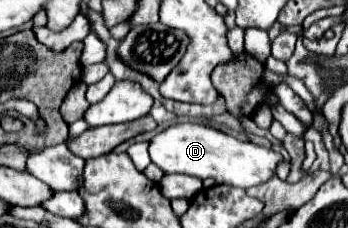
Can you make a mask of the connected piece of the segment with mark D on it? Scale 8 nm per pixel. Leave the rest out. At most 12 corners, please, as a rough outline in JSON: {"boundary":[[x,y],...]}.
{"boundary":[[202,123],[150,141],[164,173],[240,189],[266,183],[284,157]]}

